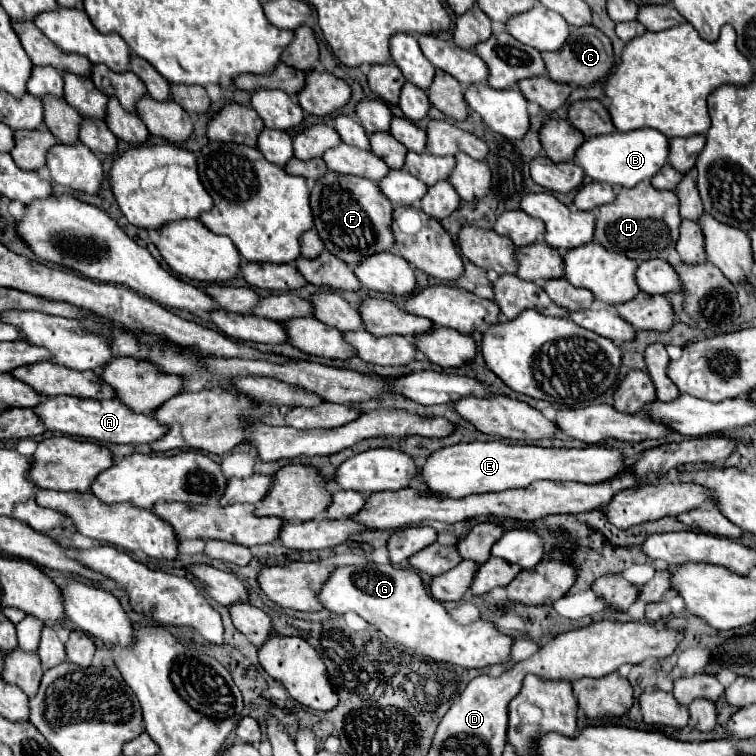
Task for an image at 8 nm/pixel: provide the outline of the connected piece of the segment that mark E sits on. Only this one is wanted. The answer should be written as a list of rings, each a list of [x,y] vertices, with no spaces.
[[[470,441],[442,447],[430,453],[418,467],[416,481],[426,485],[428,493],[446,497],[466,497],[474,493],[492,493],[528,487],[534,481],[580,481],[600,483],[618,475],[626,463],[618,449],[590,445],[586,449],[556,449],[538,445],[510,445],[504,441]]]

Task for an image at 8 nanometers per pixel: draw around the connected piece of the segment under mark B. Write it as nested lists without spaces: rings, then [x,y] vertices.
[[[638,129],[628,133],[610,133],[586,139],[582,147],[578,147],[574,161],[584,169],[588,177],[598,183],[610,183],[612,187],[634,187],[640,181],[650,181],[664,165],[666,155],[670,153],[670,145],[666,135],[654,129]]]

